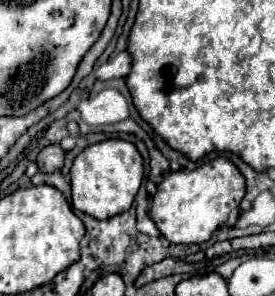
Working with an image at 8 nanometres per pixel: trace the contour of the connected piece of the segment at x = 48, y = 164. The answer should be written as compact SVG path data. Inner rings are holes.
M47 145L37 155L37 167L39 167L41 173L59 171L63 167L63 157L65 157L65 153L63 153L63 149L59 145Z

